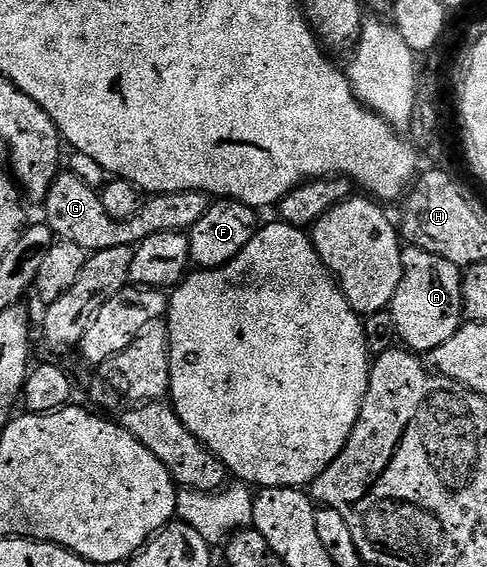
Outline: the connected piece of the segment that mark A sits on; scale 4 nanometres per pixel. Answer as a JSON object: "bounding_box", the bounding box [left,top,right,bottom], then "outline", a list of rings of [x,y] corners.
{"bounding_box":[390,248,464,355],"outline":[[[403,248],[400,287],[390,304],[392,319],[396,319],[398,341],[420,355],[430,355],[436,347],[448,343],[464,323],[462,282],[464,273],[459,266],[440,259],[423,249]]]}

